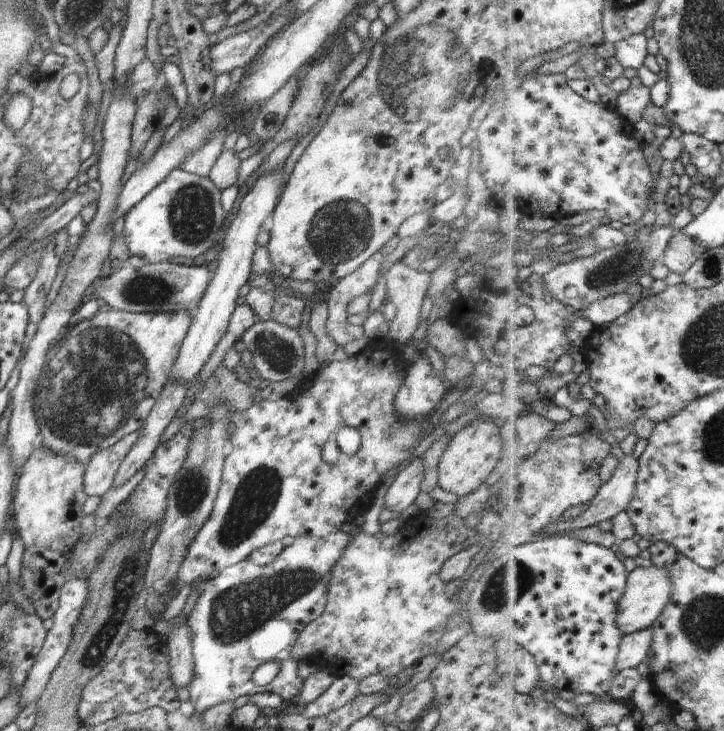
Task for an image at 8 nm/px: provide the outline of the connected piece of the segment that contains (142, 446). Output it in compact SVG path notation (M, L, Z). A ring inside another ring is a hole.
M165 383L162 386L156 404L151 407L144 424L139 429L136 442L130 447L113 478L112 488L122 486L152 458L155 448L159 445L160 436L183 406L188 388L188 385L176 383Z

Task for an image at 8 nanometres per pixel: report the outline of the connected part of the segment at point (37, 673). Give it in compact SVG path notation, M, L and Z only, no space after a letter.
M68 578L62 585L59 596L59 605L53 614L54 623L52 628L47 632L45 641L43 642L40 652L37 654L36 660L31 668L31 672L26 680L25 690L23 691L23 708L35 702L47 687L52 671L58 666L60 659L66 654L70 643L72 642L75 624L81 617L81 610L84 608L88 598L87 582L85 579Z

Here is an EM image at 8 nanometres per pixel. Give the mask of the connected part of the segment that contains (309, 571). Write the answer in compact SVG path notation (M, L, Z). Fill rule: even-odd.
M334 531L322 538L296 537L290 546L278 554L274 562L256 566L249 558L222 569L213 579L207 579L204 590L199 594L195 607L187 616L186 625L191 632L194 674L187 686L187 710L204 714L209 708L235 701L240 696L252 696L258 692L278 694L283 700L296 698L303 687L298 675L298 661L293 657L292 649L305 626L318 618L327 603L327 582L332 567L349 545L351 535ZM274 661L280 665L273 682L258 686L253 681L253 672L261 664Z

